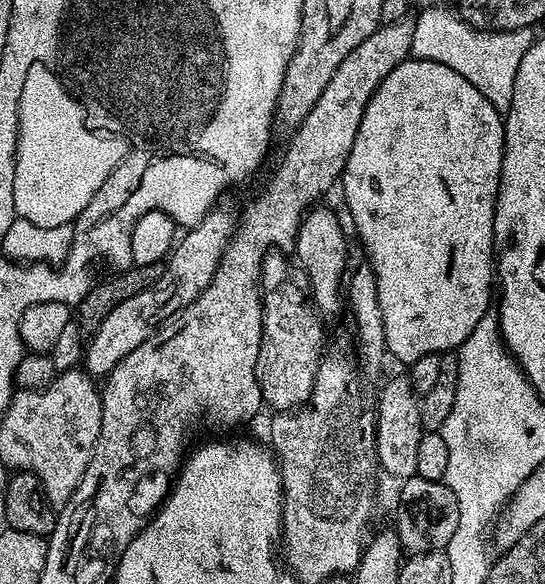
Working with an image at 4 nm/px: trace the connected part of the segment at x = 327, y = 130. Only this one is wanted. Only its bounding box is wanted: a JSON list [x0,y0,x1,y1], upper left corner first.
[44,18,414,567]

